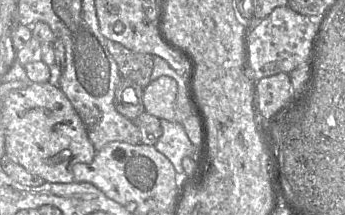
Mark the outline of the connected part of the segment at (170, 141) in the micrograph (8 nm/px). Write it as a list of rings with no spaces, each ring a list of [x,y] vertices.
[[[160,119],[162,135],[154,147],[162,153],[173,165],[176,180],[184,175],[182,159],[190,157],[195,161],[197,148],[189,140],[183,126],[177,122]]]

